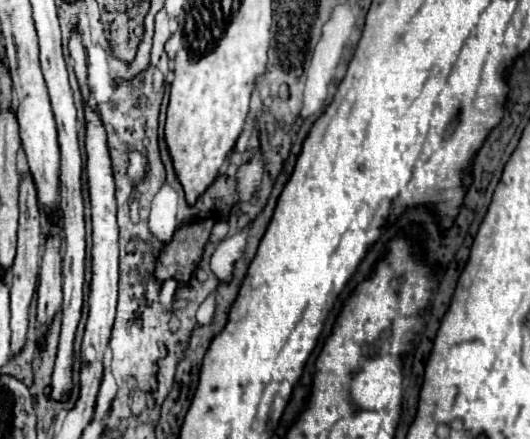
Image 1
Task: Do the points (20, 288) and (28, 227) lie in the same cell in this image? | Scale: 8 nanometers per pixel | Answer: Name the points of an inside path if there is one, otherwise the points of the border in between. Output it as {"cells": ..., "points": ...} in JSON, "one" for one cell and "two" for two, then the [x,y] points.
{"cells":"one","points":[[25,275]]}

